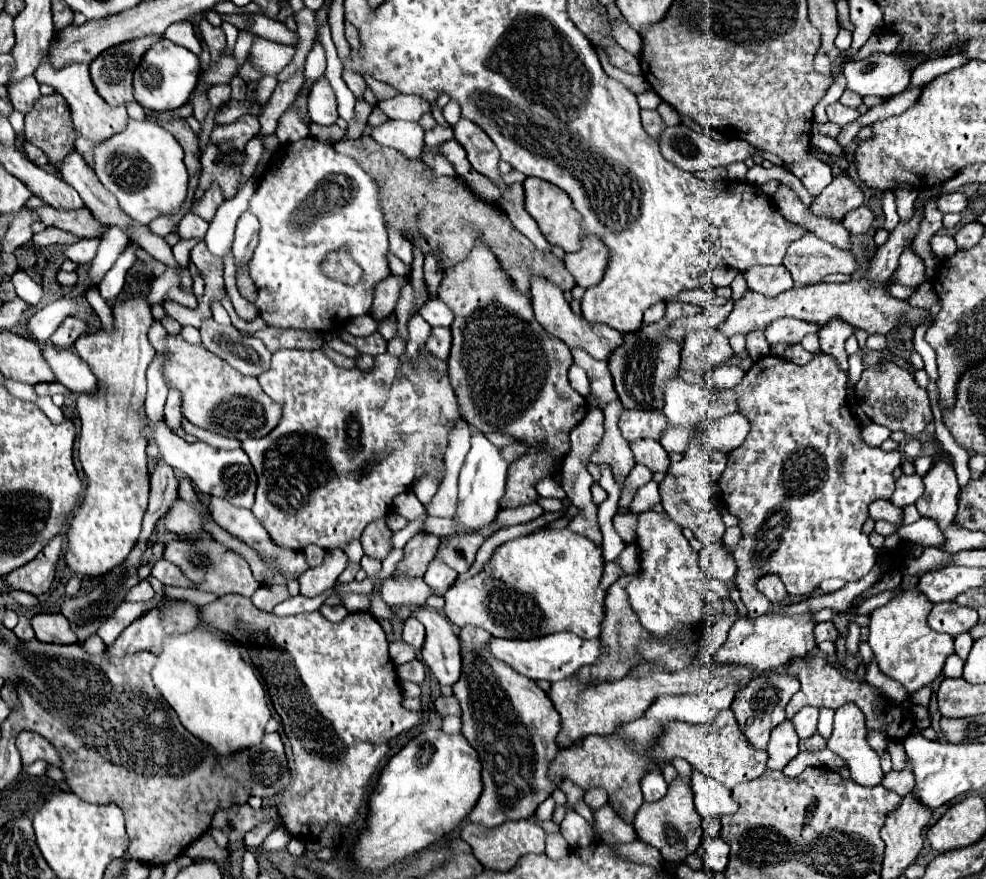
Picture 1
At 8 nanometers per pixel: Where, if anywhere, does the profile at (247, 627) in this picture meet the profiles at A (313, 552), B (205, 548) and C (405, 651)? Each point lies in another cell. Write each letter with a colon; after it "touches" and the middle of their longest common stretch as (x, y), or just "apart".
A: apart
B: touches (236, 593)
C: touches (389, 655)

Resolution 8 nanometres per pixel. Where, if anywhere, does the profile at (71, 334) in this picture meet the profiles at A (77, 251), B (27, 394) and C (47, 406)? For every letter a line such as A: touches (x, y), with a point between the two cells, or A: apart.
A: apart
B: apart
C: apart

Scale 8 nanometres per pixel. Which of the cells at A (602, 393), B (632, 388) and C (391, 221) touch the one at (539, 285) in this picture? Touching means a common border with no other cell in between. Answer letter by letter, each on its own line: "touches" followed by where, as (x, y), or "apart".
A: touches (589, 354)
B: touches (617, 347)
C: touches (544, 279)

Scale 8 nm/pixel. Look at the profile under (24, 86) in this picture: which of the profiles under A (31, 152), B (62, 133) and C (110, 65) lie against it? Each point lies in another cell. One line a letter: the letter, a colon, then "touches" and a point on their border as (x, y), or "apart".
A: apart
B: touches (33, 105)
C: apart

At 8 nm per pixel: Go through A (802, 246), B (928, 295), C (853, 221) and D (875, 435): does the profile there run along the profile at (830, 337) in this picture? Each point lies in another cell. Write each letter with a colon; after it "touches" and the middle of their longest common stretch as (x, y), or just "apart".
A: apart
B: apart
C: apart
D: apart

